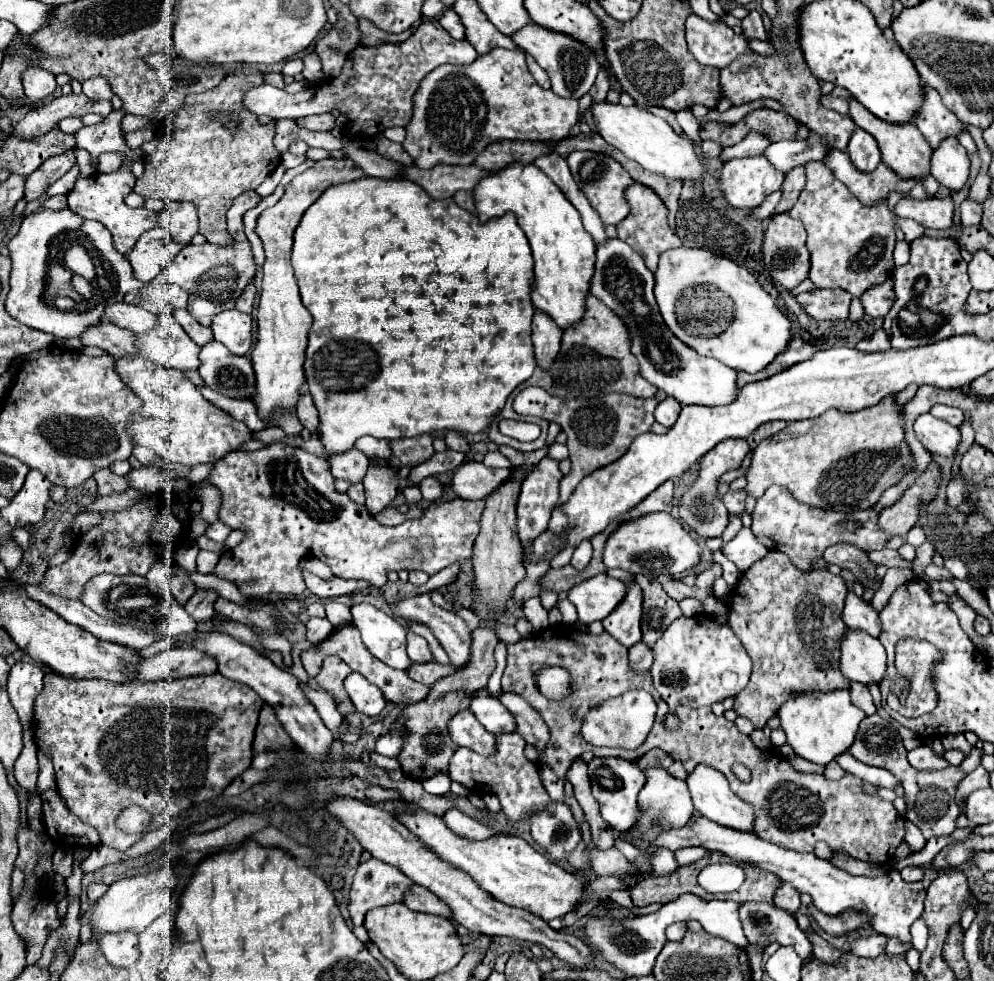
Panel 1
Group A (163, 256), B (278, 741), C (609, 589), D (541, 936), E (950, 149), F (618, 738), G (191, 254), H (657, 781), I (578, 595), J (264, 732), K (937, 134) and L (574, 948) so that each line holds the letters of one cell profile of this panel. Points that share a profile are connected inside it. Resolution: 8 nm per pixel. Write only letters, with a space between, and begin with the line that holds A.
A
B J
C I
D L
E
F
G
H
K

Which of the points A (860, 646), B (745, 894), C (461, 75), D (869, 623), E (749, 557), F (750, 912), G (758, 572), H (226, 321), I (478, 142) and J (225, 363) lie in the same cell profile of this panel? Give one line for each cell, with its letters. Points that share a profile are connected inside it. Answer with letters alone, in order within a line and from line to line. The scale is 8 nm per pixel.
A
B
C I
D
E
F
G
H
J

